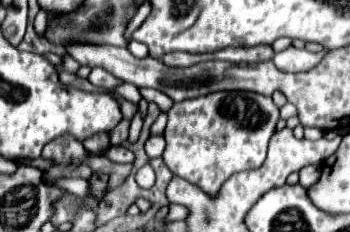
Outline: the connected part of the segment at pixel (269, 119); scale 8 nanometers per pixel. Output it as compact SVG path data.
M212 92L184 102L174 102L172 108L168 110L168 126L164 132L166 150L162 158L174 176L192 182L200 186L204 192L214 196L220 190L222 182L232 174L244 170L256 170L264 164L268 140L276 130L276 122L278 122L278 106L272 102L270 96L256 92Z

